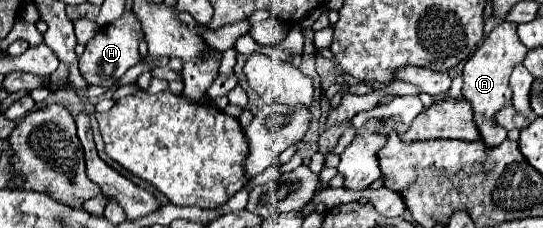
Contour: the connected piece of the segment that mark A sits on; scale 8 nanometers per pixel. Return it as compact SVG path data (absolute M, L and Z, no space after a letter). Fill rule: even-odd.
M500 23L488 37L486 41L474 51L474 55L466 61L464 65L464 87L462 87L462 95L472 103L474 107L474 121L478 125L478 131L482 135L482 141L484 145L490 149L490 147L498 147L504 139L506 139L506 131L500 129L496 125L496 119L494 115L506 105L510 103L512 99L512 91L510 91L510 85L508 85L508 79L510 79L510 73L514 69L514 65L522 63L524 55L526 55L526 47L520 43L518 35L516 35L516 23ZM494 131L502 131L502 133L494 133Z

